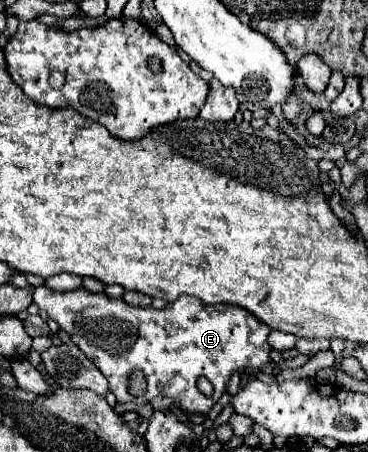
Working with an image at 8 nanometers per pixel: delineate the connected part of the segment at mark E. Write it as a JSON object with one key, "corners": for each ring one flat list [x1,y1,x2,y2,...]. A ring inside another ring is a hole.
{"corners":[[45,286,35,288,35,304,39,310,45,310,51,320,59,324,61,330,65,330,71,340,85,352,85,356,103,372,103,376,109,382,109,390,115,394,117,402,135,402,135,404,147,404,151,398,157,396,167,396,177,402,181,402,189,412,199,412,207,414,213,404,223,396,225,386,229,382,229,376,233,370,239,368,259,368,263,364,269,364,269,352,271,346,267,344,269,336,269,326,265,326,259,318,243,310,241,306,207,306,199,298,193,296,181,296,175,302,167,304,161,310,155,308,139,308,139,306,129,306,123,300,109,300,105,294,91,294,83,288,71,290,71,292,53,292],[141,368,147,378,147,392,141,398,135,398,127,392,127,378,131,370],[199,376,209,378,213,384,215,392,211,398,203,396,195,382]]}

